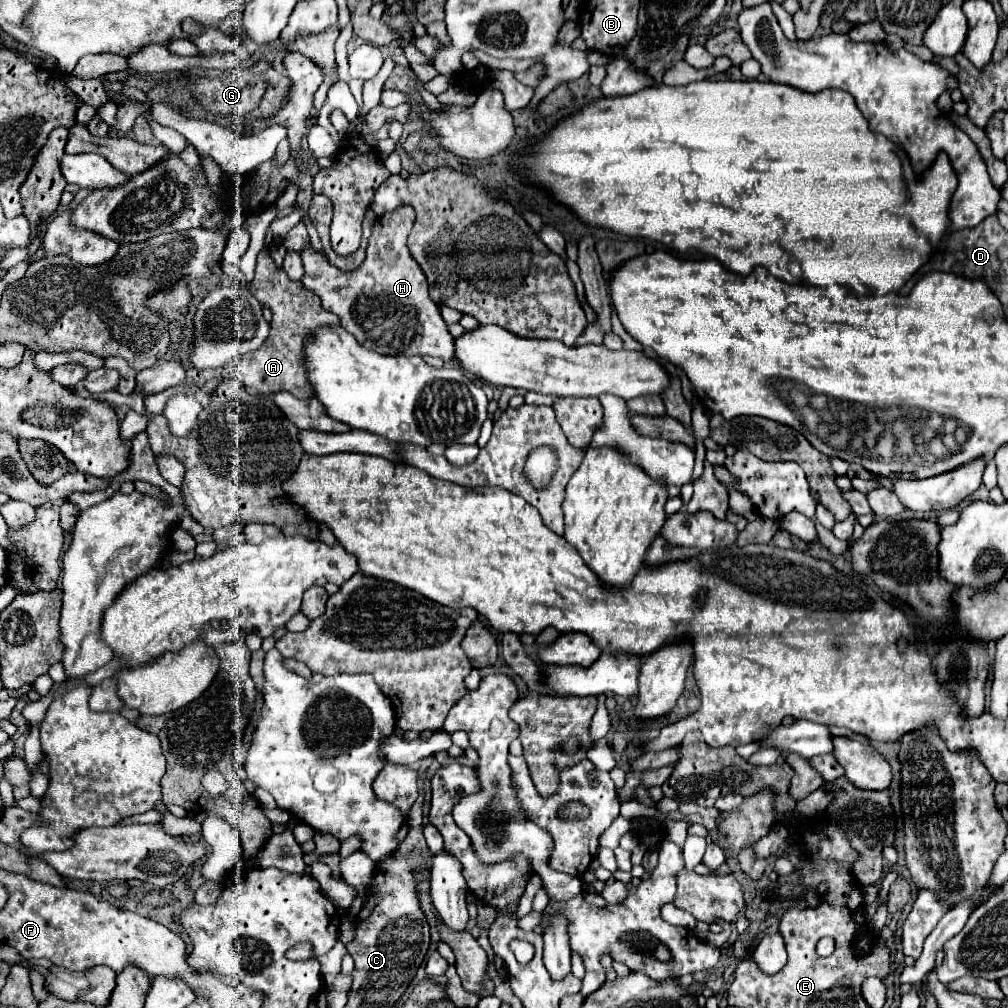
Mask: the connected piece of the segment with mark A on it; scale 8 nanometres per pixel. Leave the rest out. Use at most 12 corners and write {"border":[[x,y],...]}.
{"border":[[260,253],[252,295],[272,309],[246,387],[312,399],[304,343],[340,325],[318,297]]}

